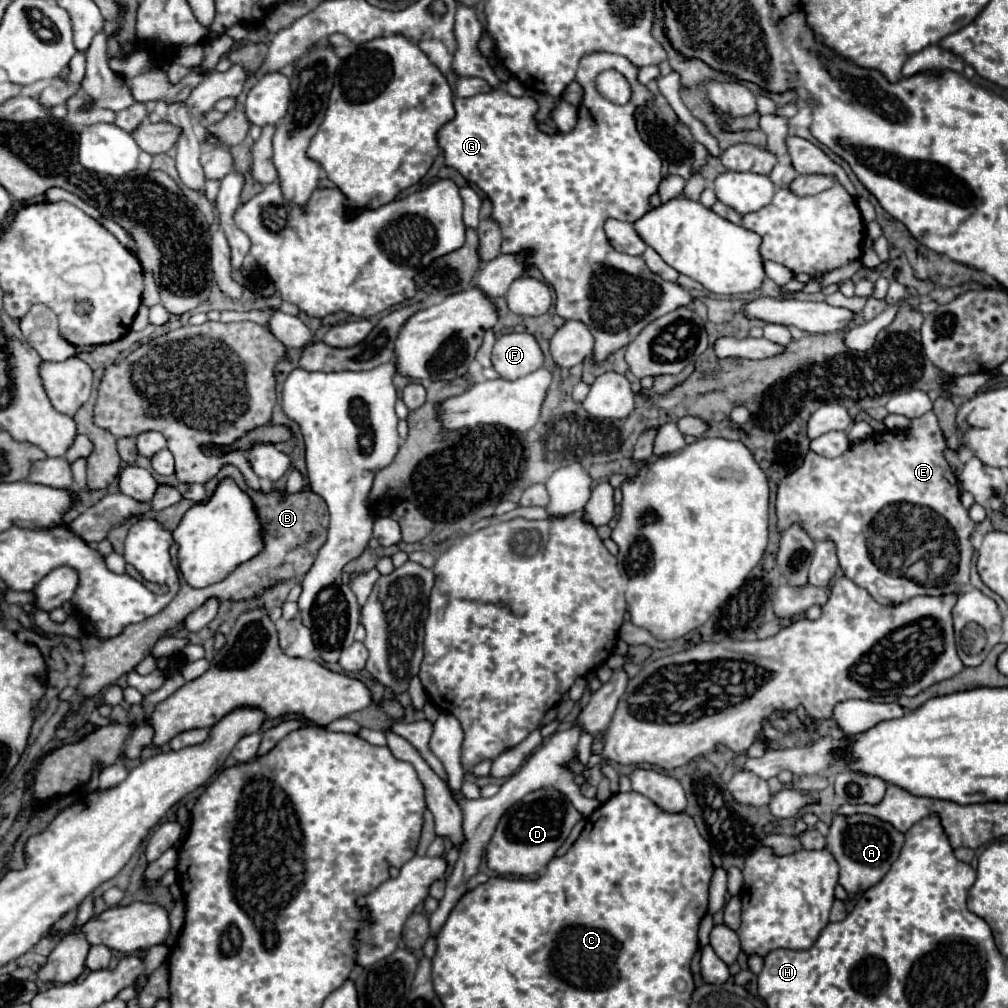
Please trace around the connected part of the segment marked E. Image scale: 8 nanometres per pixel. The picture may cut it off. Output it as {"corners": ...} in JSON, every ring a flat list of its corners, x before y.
{"corners":[[926,412,924,416,914,418,906,432,886,430,874,434,852,444,842,456,826,458,810,452,806,454,806,462,778,486,778,530,782,532,790,524,802,522,814,540,834,538,844,576,868,590,880,604,902,604,918,594,960,594,962,586,970,580,970,564,974,556,970,536,974,532,974,522,960,504,958,478,942,456,944,448,946,442,934,412]]}

